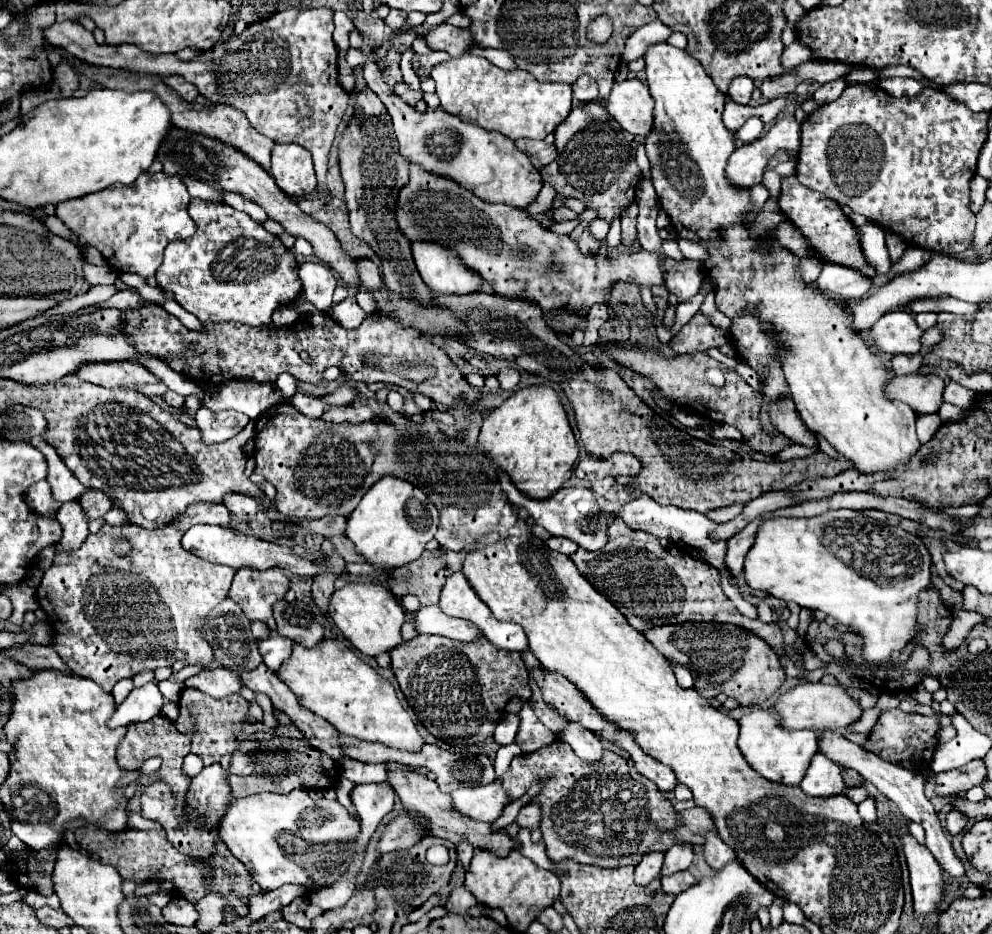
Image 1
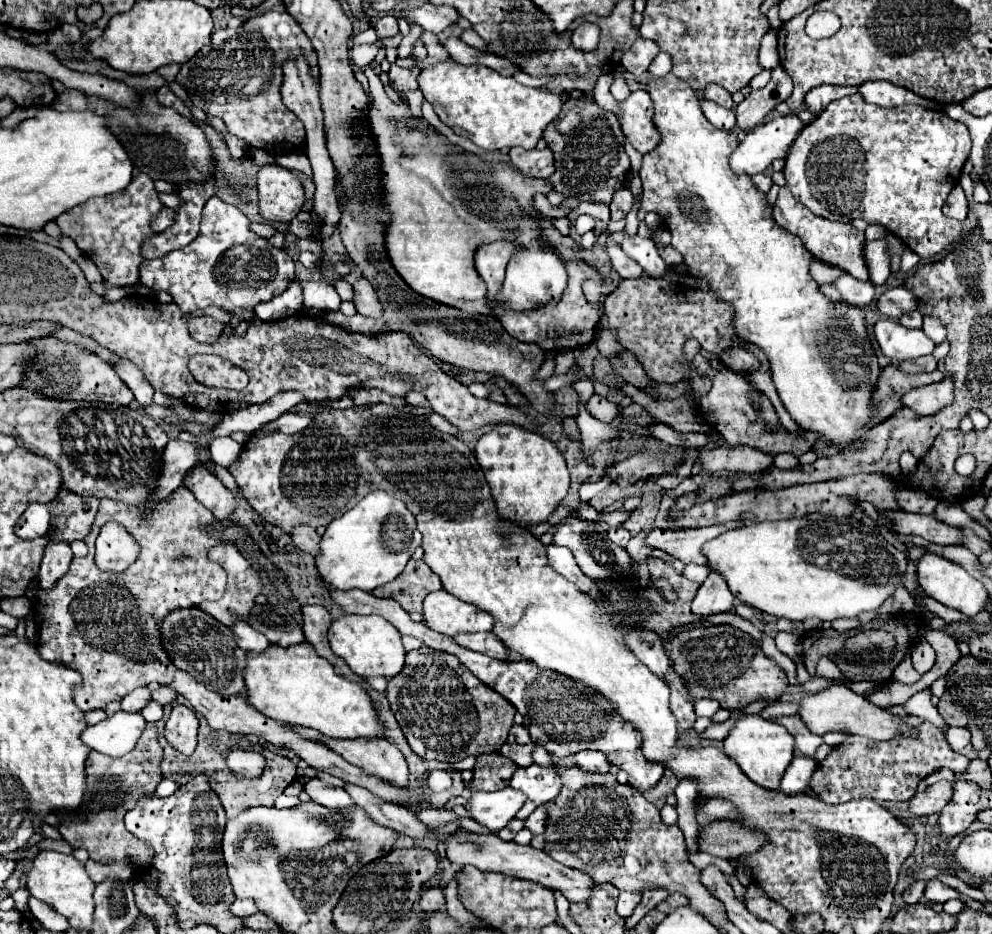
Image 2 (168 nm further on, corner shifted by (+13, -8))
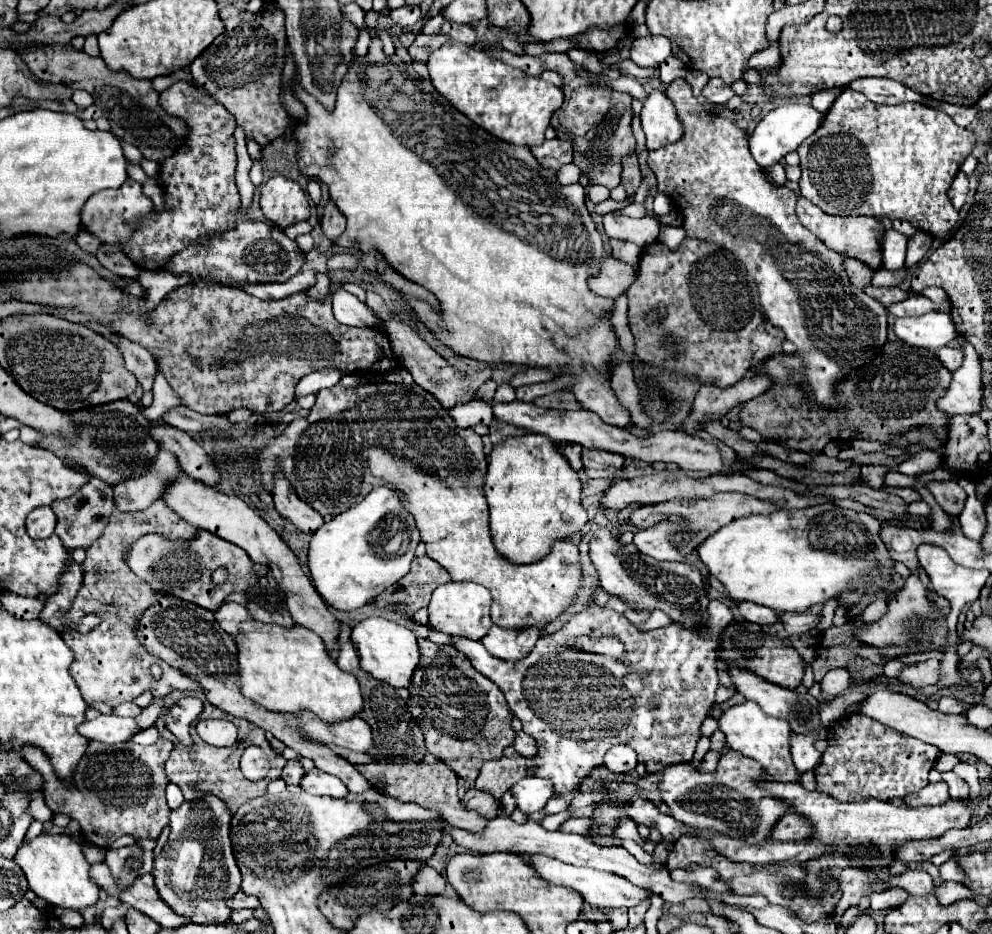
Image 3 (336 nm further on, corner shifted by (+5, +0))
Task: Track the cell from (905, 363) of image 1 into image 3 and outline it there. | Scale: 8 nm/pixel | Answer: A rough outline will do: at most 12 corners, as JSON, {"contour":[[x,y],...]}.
{"contour":[[955,346],[937,350],[937,358],[947,370],[961,366],[963,352]]}

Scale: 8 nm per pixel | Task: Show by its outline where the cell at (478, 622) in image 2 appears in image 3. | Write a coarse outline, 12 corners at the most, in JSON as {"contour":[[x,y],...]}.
{"contour":[[481,584],[433,590],[429,624],[479,640],[491,626],[491,594]]}

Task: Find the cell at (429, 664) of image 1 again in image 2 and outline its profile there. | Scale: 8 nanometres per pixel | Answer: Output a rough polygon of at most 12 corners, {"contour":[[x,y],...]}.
{"contour":[[407,652],[387,700],[425,760],[497,752],[515,708],[455,656]]}

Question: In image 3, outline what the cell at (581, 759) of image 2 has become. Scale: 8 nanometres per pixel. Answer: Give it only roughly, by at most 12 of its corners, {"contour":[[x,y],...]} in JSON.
{"contour":[[617,744],[605,754],[605,766],[625,774],[637,766],[637,754]]}

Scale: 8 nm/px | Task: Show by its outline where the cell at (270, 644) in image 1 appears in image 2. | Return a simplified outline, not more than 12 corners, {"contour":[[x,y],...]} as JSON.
{"contour":[[235,622],[231,630],[241,650],[261,652],[269,640],[247,622]]}

